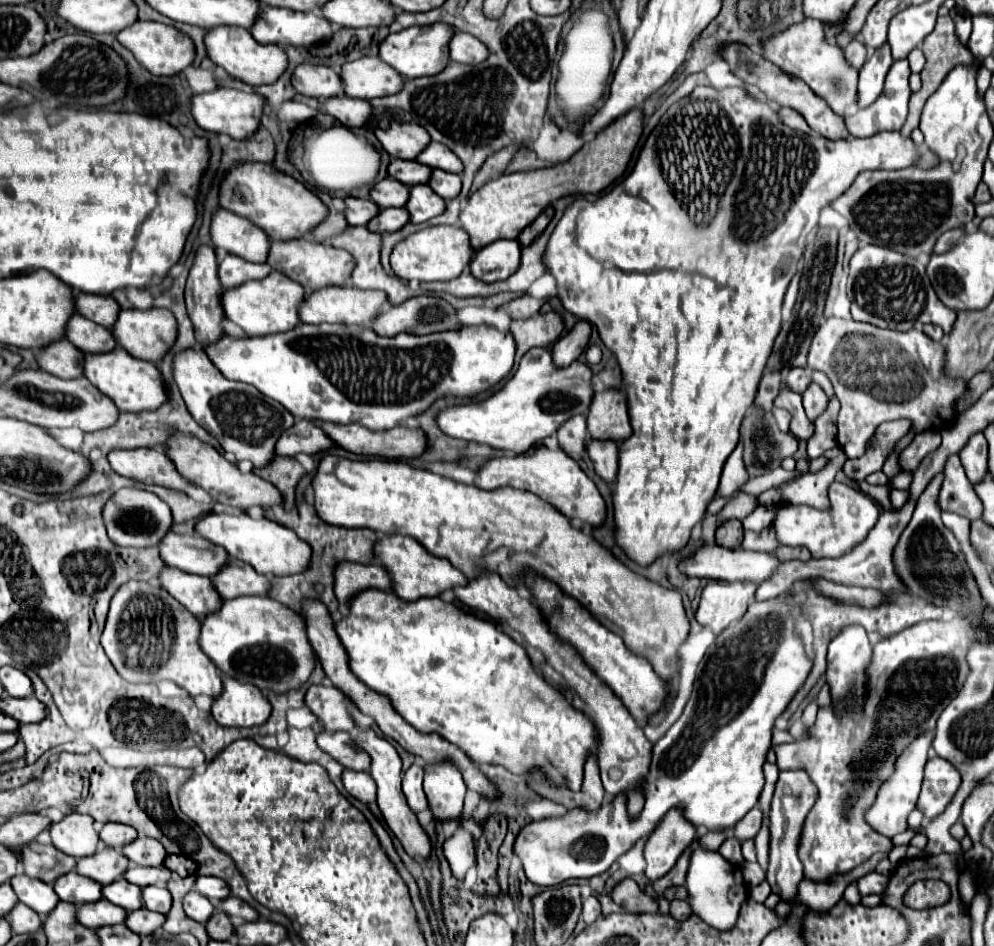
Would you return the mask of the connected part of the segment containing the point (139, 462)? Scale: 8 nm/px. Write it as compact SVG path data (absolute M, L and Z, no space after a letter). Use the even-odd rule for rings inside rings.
M139 447L131 451L119 449L119 451L111 451L107 459L115 473L137 479L141 483L163 485L177 491L183 491L187 487L187 481L175 471L169 457L155 449L147 449L147 447Z

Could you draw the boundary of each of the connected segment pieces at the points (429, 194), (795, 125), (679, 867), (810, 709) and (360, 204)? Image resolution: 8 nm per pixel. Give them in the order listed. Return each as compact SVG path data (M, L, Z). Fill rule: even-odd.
M429 185L409 187L409 201L405 205L411 223L423 223L445 211L445 199L437 197Z
M783 107L778 111L778 114L783 125L789 125L791 129L795 129L795 131L803 131L803 133L807 133L807 135L811 133L809 125L797 115L797 111L794 109Z
M687 849L687 851L679 857L679 861L675 863L675 867L673 867L665 877L661 877L661 879L657 879L657 881L653 883L653 889L655 889L657 895L661 895L661 893L663 893L665 889L669 889L669 887L685 885L685 875L687 875L687 867L689 867L689 855L691 855L691 851Z
M813 699L813 701L811 701L807 707L805 707L805 711L803 711L803 725L805 725L807 729L811 729L811 727L813 727L817 711L819 711L819 705L817 705L817 701Z
M347 197L345 199L345 219L349 225L367 225L369 219L373 219L377 215L377 205L369 199L355 199L355 197Z

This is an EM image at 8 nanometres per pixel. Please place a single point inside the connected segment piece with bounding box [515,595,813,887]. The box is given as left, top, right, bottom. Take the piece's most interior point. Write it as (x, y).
(708, 764)

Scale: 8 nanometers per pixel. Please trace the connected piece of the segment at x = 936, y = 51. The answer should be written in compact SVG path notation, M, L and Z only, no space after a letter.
M949 15L937 19L937 25L935 25L933 33L923 41L923 47L921 49L923 49L925 59L927 59L925 69L921 71L923 87L917 93L911 95L911 101L909 101L909 117L907 117L907 123L901 129L903 135L911 135L911 131L919 125L919 117L921 117L921 109L923 109L925 101L937 91L937 87L943 83L945 75L956 65L959 65L959 63L963 63L964 65L971 65L973 63L973 55L969 53L969 49L959 41L959 37L955 37L955 23L953 23L953 19Z

